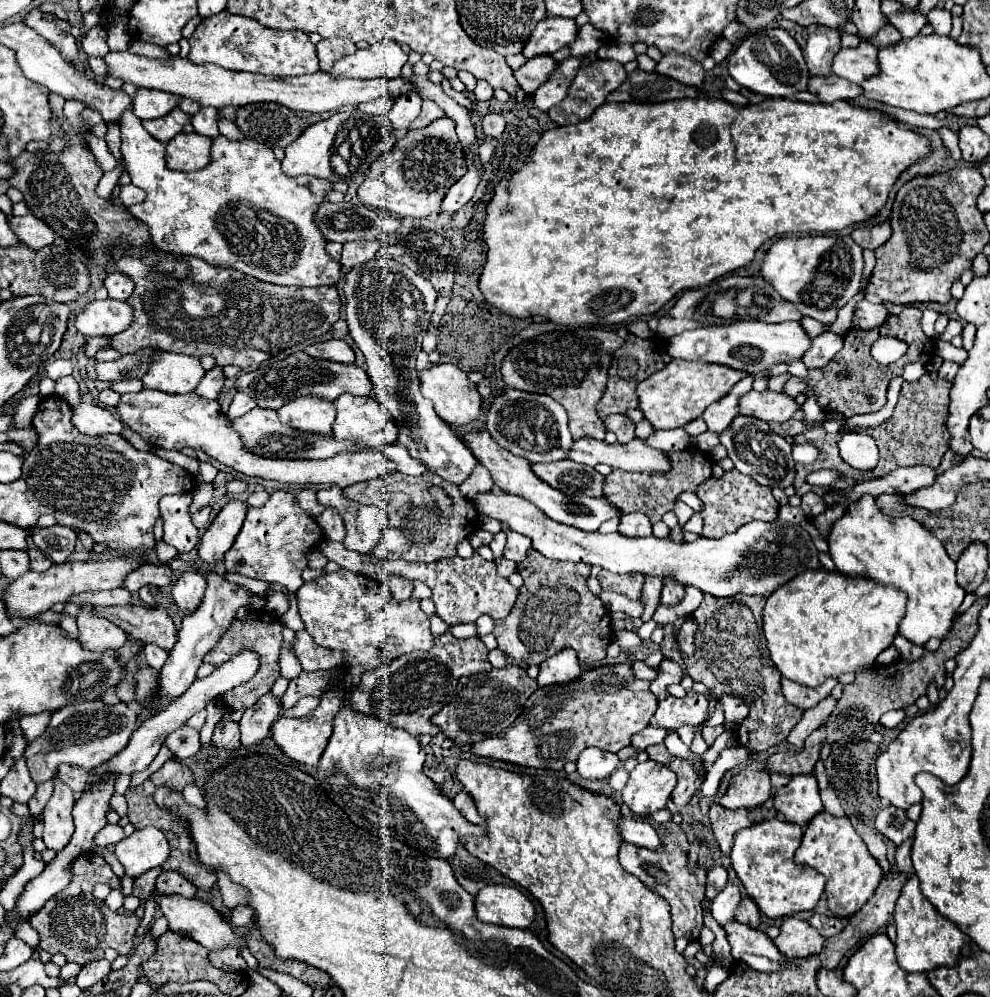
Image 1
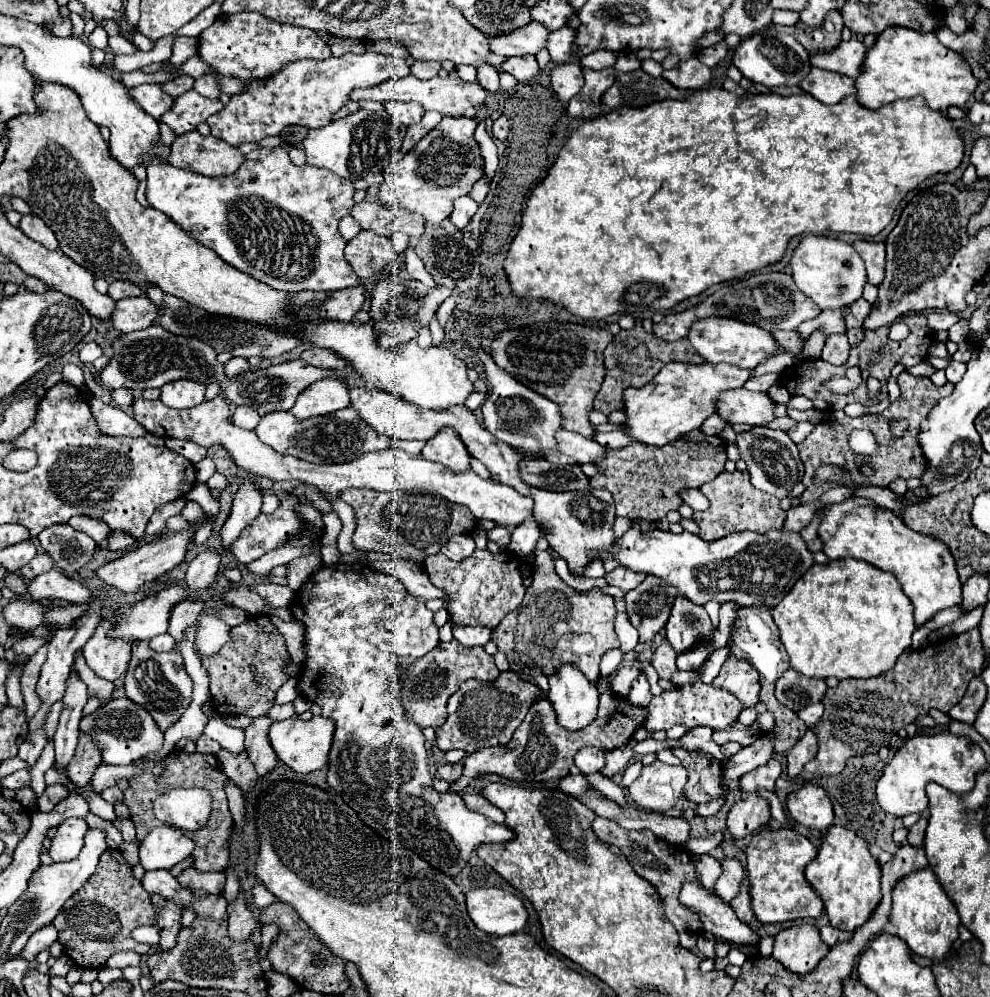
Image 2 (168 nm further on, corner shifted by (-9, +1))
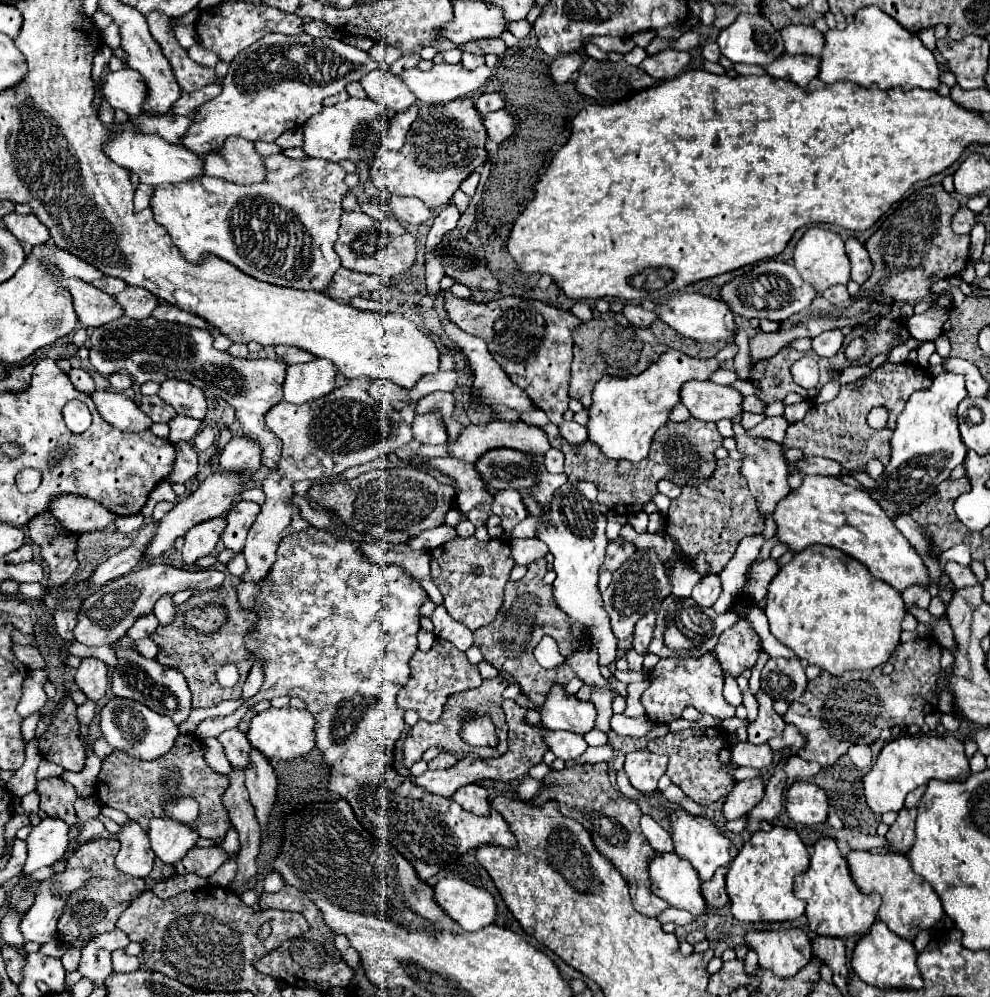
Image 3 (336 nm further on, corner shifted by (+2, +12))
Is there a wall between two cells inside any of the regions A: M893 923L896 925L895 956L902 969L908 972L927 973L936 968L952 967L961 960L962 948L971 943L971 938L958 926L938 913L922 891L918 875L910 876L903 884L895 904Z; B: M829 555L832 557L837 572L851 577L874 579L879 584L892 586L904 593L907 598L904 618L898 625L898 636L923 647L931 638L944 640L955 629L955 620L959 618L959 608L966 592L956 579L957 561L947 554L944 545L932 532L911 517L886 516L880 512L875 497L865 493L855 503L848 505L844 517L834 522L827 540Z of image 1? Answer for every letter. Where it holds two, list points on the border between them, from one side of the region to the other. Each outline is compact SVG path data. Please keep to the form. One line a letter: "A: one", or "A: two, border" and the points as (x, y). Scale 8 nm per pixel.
A: one
B: one

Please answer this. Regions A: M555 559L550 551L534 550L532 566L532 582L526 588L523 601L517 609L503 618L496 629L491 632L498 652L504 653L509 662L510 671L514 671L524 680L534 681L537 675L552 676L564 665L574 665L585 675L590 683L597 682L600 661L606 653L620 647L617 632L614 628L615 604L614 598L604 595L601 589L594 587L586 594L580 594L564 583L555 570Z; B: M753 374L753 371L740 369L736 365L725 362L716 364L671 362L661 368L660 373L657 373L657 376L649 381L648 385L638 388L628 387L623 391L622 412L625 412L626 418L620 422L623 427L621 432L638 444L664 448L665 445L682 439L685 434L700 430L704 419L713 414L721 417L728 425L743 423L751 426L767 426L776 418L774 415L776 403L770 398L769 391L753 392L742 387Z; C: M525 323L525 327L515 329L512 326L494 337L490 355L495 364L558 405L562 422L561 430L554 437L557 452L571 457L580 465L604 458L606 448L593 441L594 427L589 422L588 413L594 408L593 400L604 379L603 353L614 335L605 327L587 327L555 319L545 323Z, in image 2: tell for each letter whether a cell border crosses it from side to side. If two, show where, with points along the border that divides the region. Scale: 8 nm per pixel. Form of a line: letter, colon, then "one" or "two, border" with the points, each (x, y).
A: one
B: two, border (741, 387), (721, 392), (713, 400), (714, 413)
C: two, border (561, 430), (577, 432), (591, 438)

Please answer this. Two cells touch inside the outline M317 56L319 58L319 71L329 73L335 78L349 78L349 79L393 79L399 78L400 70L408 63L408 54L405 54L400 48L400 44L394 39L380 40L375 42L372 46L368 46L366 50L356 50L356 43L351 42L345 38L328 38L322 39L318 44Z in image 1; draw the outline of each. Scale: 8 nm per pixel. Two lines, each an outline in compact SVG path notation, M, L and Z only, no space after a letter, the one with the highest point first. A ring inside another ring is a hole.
M345 38L322 39L318 44L317 56L319 58L319 71L329 73L336 62L356 52L356 43Z
M385 39L342 58L329 74L335 78L393 79L399 78L406 63L408 54L402 51L400 44L394 39Z

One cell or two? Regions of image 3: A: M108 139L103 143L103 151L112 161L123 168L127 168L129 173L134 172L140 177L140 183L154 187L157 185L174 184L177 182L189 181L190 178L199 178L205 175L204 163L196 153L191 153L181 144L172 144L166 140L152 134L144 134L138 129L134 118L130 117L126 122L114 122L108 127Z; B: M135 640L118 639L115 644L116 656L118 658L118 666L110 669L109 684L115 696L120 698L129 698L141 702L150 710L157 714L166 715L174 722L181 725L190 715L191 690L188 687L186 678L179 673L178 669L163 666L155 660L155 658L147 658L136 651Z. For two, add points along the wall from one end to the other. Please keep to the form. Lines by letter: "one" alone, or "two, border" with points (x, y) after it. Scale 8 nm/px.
A: one
B: one

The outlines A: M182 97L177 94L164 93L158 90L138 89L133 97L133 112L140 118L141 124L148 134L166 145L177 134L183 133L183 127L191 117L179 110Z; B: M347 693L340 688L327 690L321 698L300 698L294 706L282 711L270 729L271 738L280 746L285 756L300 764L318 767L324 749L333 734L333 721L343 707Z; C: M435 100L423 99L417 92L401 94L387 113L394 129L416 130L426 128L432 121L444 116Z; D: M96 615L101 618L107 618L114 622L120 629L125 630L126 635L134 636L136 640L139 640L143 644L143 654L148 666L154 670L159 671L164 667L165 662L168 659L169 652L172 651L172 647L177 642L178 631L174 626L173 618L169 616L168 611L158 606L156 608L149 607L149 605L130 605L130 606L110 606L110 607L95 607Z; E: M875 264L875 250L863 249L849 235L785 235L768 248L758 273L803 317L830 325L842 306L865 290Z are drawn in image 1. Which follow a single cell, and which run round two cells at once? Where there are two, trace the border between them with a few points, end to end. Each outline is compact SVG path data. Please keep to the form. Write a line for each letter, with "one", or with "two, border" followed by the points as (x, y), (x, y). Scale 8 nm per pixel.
A: two, border (178, 107), (159, 117), (143, 119), (141, 121)
B: two, border (319, 698), (316, 707), (303, 716), (290, 718), (280, 715)
C: two, border (423, 99), (420, 113), (410, 123), (409, 128)
D: two, border (143, 645), (149, 642), (155, 643), (168, 652)
E: two, border (863, 249), (862, 269), (861, 289)

